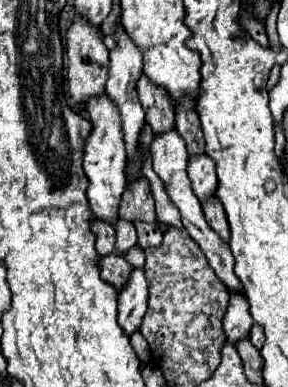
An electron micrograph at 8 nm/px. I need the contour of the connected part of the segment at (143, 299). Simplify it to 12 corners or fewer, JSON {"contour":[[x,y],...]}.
{"contour":[[131,266],[119,290],[119,322],[127,334],[147,310],[147,278]]}

